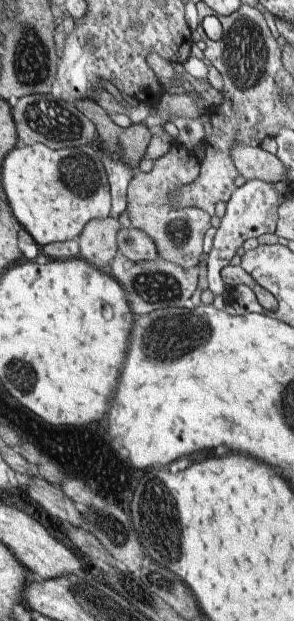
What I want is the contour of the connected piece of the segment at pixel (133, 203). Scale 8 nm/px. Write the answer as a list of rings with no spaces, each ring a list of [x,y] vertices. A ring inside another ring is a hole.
[[[177,141],[171,143],[165,155],[153,160],[153,168],[148,173],[137,170],[128,187],[128,215],[131,226],[145,231],[153,238],[158,254],[164,260],[179,267],[195,267],[203,253],[203,237],[211,227],[211,217],[195,206],[174,206],[173,191],[187,186],[199,175],[199,161],[193,150],[185,148]]]

